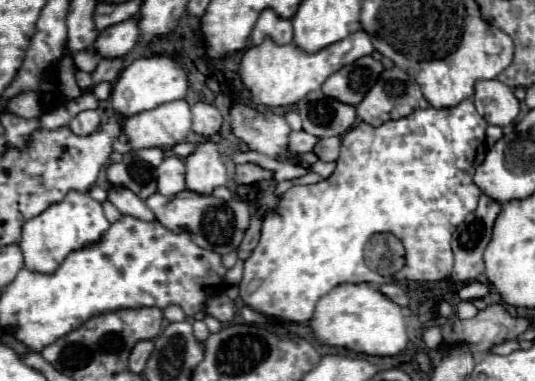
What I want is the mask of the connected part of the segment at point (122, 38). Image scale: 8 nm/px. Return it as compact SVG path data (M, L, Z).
M131 18L127 22L105 28L93 42L91 50L95 50L101 58L125 58L137 44L137 38L137 18Z

